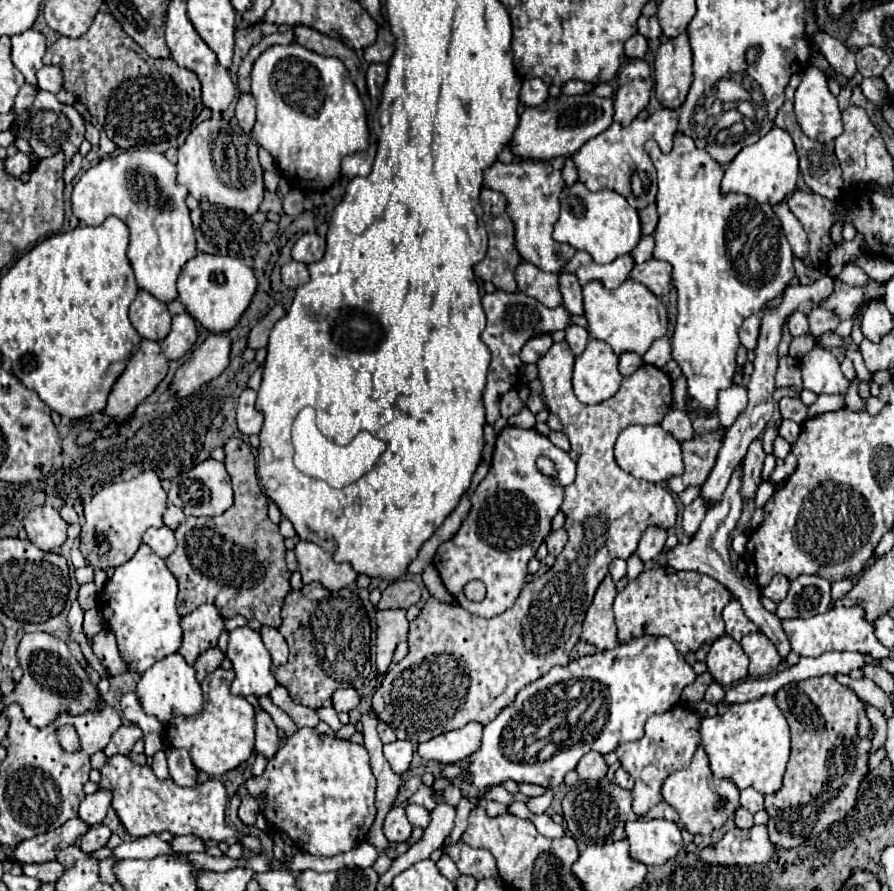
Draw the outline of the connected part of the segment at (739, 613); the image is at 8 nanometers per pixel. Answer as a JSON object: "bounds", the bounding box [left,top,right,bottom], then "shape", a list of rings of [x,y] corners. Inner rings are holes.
{"bounds":[722,599,754,643],"shape":[[[732,599],[732,601],[724,607],[722,617],[724,617],[724,623],[726,623],[726,633],[728,633],[732,639],[736,639],[738,643],[742,641],[744,635],[748,635],[748,633],[754,631],[752,621],[748,621],[746,613],[742,611],[742,605],[740,605],[736,599]]]}

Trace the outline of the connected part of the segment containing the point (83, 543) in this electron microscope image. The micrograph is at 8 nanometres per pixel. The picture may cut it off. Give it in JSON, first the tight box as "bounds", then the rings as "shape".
{"bounds":[80,471,168,569],"shape":[[[144,471],[136,479],[104,485],[88,507],[84,507],[86,523],[80,533],[80,551],[84,559],[98,569],[114,569],[130,561],[142,543],[142,535],[150,527],[162,527],[162,515],[168,497],[154,471]]]}

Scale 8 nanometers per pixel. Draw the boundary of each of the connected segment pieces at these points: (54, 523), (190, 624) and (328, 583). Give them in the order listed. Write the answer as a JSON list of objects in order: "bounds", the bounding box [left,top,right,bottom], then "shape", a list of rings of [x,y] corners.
[{"bounds":[24,505,66,551],"shape":[[[50,505],[32,509],[24,519],[24,529],[28,539],[42,551],[54,551],[66,541],[66,521]]]},{"bounds":[178,603,224,665],"shape":[[[204,603],[192,613],[184,615],[180,627],[184,637],[178,653],[188,661],[188,665],[194,665],[200,653],[216,647],[216,641],[224,629],[224,619],[218,615],[214,605]]]},{"bounds":[294,541,356,589],"shape":[[[298,541],[294,547],[298,559],[298,571],[304,583],[318,581],[326,589],[344,589],[356,581],[356,573],[348,563],[336,563],[328,551],[316,543]]]}]

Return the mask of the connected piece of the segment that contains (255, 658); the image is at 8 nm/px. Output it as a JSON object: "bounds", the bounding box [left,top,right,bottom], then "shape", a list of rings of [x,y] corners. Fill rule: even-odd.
{"bounds":[226,627,278,695],"shape":[[[240,627],[230,633],[226,657],[234,665],[236,679],[232,681],[234,695],[268,695],[278,683],[270,673],[270,653],[260,635],[250,627]]]}

